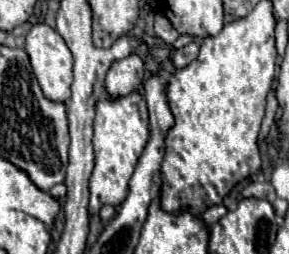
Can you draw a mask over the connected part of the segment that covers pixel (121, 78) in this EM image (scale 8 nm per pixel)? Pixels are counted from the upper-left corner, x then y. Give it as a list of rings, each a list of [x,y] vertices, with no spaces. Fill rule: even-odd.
[[[131,53],[125,59],[113,61],[105,77],[105,87],[109,95],[119,97],[119,95],[127,95],[129,91],[137,89],[141,81],[143,81],[143,59]]]

